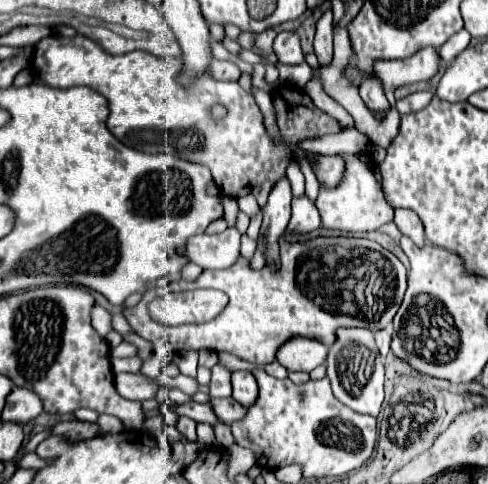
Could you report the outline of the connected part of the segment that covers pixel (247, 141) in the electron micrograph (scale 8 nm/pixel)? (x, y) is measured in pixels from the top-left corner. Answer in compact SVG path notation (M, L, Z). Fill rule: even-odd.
M50 35L34 47L34 71L40 81L58 89L88 85L108 99L110 115L106 125L118 141L144 153L174 153L180 159L202 163L212 171L214 183L224 195L242 197L252 193L260 207L266 205L274 183L284 177L288 163L292 159L298 161L298 155L304 153L294 147L298 141L342 131L340 123L316 109L304 91L282 87L282 91L274 91L272 99L282 131L282 143L276 145L264 131L256 101L238 83L224 83L202 75L192 89L182 89L176 83L178 69L178 59L168 63L144 51L110 55L100 49L98 43L82 35ZM214 103L222 103L228 109L220 121L210 117ZM248 187L252 191L248 191Z

